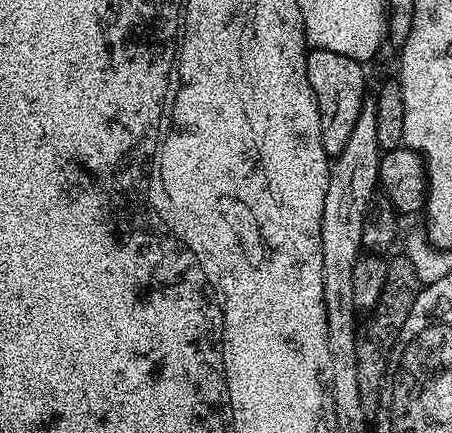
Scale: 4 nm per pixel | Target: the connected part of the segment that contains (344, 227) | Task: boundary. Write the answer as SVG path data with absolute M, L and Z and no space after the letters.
M365 99L360 116L348 136L348 141L331 163L328 193L324 200L324 218L321 220L321 255L324 256L324 312L340 314L348 318L346 308L354 306L348 302L352 296L352 268L362 252L364 220L372 208L372 198L378 188L379 160L382 151L379 148L376 128L376 100Z

